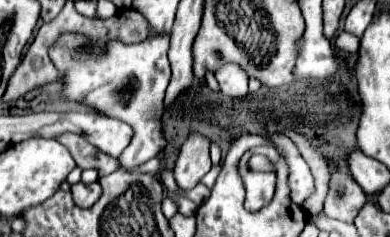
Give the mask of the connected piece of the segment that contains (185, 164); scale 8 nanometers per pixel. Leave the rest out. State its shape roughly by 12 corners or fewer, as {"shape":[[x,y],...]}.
{"shape":[[192,133],[182,145],[174,179],[190,191],[210,171],[210,141]]}

